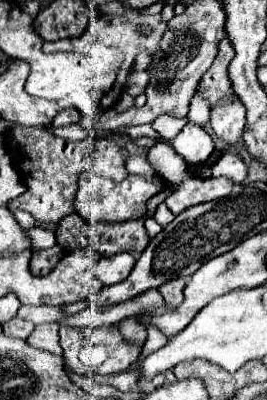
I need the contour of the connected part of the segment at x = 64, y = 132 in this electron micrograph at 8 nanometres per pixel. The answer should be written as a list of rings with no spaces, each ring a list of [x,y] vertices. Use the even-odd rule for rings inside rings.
[[[75,123],[75,125],[67,125],[67,127],[49,127],[49,131],[53,131],[57,137],[63,137],[67,141],[81,141],[81,139],[87,139],[91,135],[89,129],[85,129],[81,123]]]

